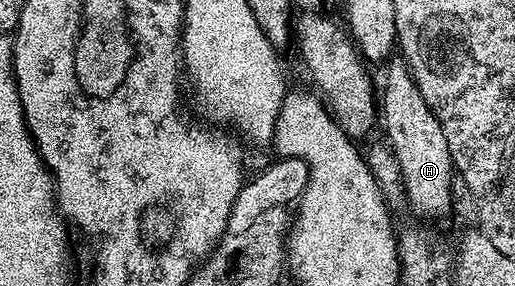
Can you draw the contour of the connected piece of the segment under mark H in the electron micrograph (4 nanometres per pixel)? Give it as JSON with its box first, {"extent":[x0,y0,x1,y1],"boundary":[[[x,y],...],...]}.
{"extent":[380,57,456,219],"boundary":[[[394,57],[385,64],[386,88],[380,91],[380,115],[386,119],[388,145],[398,159],[405,202],[410,202],[422,215],[438,219],[451,214],[453,181],[456,178],[448,137],[440,129],[440,121],[428,109],[405,59]]]}

